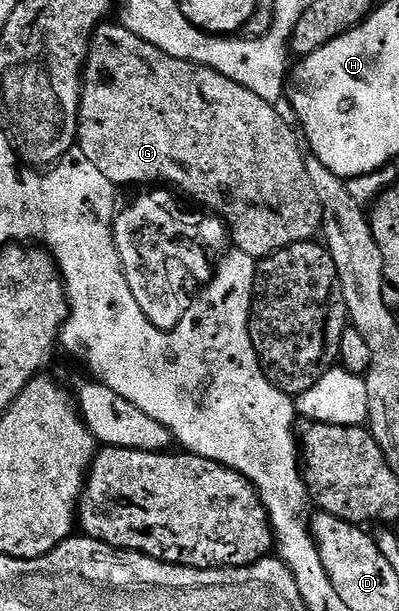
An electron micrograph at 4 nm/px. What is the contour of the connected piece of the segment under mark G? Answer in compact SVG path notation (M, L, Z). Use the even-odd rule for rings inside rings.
M110 23L99 24L91 36L90 50L82 74L83 90L82 101L78 104L76 146L82 151L84 158L88 158L88 162L93 162L96 165L96 170L100 170L100 174L104 174L104 178L108 178L116 186L122 186L122 184L169 186L175 193L185 197L187 201L189 201L188 199L195 200L199 204L195 204L199 209L218 217L226 225L226 231L233 247L239 252L248 254L256 262L264 259L265 256L276 254L296 242L314 240L319 235L322 226L322 207L310 181L306 165L308 156L300 143L299 133L295 131L292 124L292 129L290 129L289 122L278 113L279 109L273 104L264 102L264 98L260 98L260 94L252 94L252 90L244 90L244 86L240 86L240 82L232 82L232 78L224 78L224 74L220 74L208 66L172 58L168 54L164 54L164 50L156 50L156 46L152 46L152 42L144 42L144 38L132 34L132 30L125 28L122 23Z

